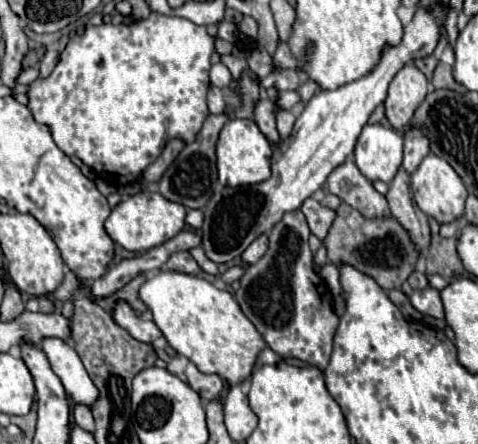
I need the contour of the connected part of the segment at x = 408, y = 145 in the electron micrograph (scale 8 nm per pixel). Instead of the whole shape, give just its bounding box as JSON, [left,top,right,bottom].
[404,128,430,174]

